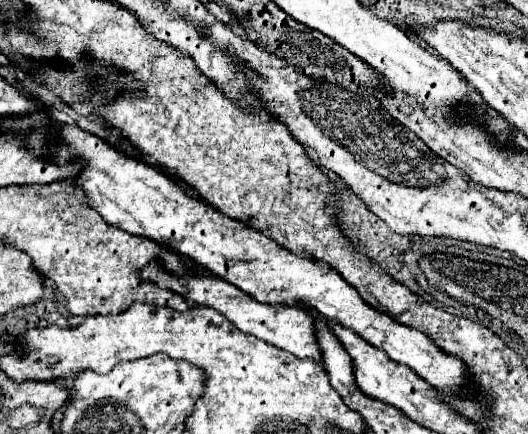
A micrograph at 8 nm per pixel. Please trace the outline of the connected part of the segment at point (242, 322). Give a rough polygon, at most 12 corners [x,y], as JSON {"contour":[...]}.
{"contour":[[152,261],[140,275],[220,311],[244,333],[322,363],[314,317],[258,303],[196,269],[176,277]]}

